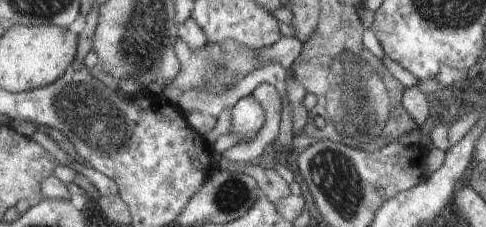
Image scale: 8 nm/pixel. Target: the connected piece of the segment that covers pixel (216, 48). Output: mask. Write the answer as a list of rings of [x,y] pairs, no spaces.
[[[284,37],[275,42],[271,47],[251,49],[237,40],[224,39],[220,42],[206,42],[202,48],[193,49],[179,38],[175,42],[175,52],[182,65],[182,74],[175,76],[165,87],[170,94],[170,102],[178,106],[178,96],[188,90],[199,92],[214,92],[222,94],[233,88],[236,83],[256,68],[264,66],[267,62],[276,62],[286,70],[292,68],[295,60],[303,52],[303,42],[296,37]]]

